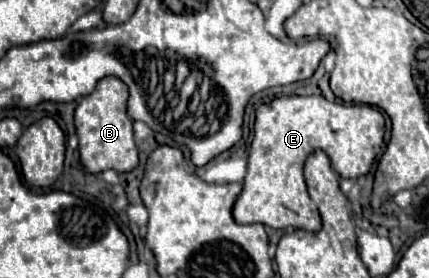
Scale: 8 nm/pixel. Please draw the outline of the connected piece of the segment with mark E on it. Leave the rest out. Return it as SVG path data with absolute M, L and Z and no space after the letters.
M322 95L310 97L278 97L272 103L260 105L256 109L256 125L254 125L254 141L248 157L248 173L244 179L244 189L234 205L234 219L238 223L262 223L274 229L304 229L304 231L320 231L320 215L310 201L306 181L304 181L304 163L308 155L316 149L324 149L332 157L332 165L336 171L344 171L344 179L358 179L372 169L374 159L382 153L384 147L384 131L386 121L384 115L370 105L342 105L330 103Z

